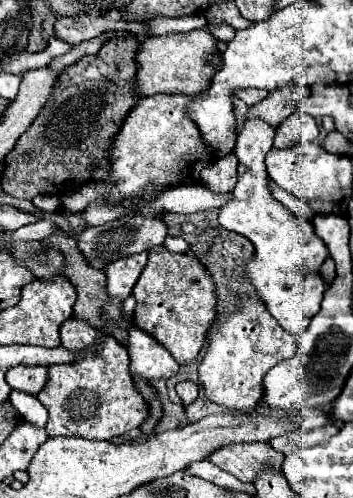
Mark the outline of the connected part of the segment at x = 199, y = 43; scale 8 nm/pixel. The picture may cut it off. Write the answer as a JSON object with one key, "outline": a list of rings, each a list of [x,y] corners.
{"outline":[[[194,30],[194,32],[182,32],[182,34],[166,34],[166,36],[150,36],[138,46],[136,54],[136,76],[134,76],[134,88],[138,96],[150,96],[150,94],[198,94],[206,84],[210,84],[210,78],[214,76],[216,68],[210,62],[218,54],[218,40],[210,36],[206,30]]]}

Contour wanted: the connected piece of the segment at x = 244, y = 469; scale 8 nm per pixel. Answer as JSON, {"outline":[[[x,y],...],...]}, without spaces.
{"outline":[[[268,442],[228,444],[208,458],[218,468],[234,474],[242,482],[254,482],[262,470],[282,472],[284,454],[276,452]]]}

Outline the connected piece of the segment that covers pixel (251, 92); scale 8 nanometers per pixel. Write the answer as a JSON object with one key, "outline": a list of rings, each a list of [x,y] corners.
{"outline":[[[246,88],[246,90],[238,90],[238,92],[236,92],[236,96],[238,96],[244,104],[248,104],[248,106],[254,106],[254,104],[258,104],[260,100],[264,100],[266,94],[268,94],[268,90],[256,90],[256,88]]]}

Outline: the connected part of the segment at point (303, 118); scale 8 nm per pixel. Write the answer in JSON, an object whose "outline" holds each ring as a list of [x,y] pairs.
{"outline":[[[294,112],[292,116],[288,116],[276,130],[276,138],[274,138],[274,146],[276,148],[290,148],[298,142],[306,142],[306,140],[316,140],[320,134],[320,126],[316,124],[316,120],[306,114],[306,112]]]}

